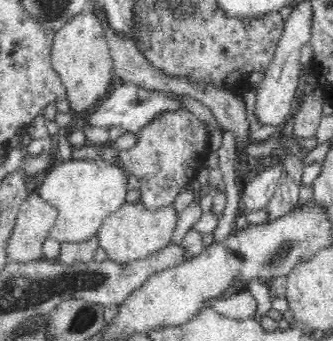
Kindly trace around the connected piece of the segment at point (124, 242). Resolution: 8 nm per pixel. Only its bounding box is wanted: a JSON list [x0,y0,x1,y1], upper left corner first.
[97,200,179,263]

